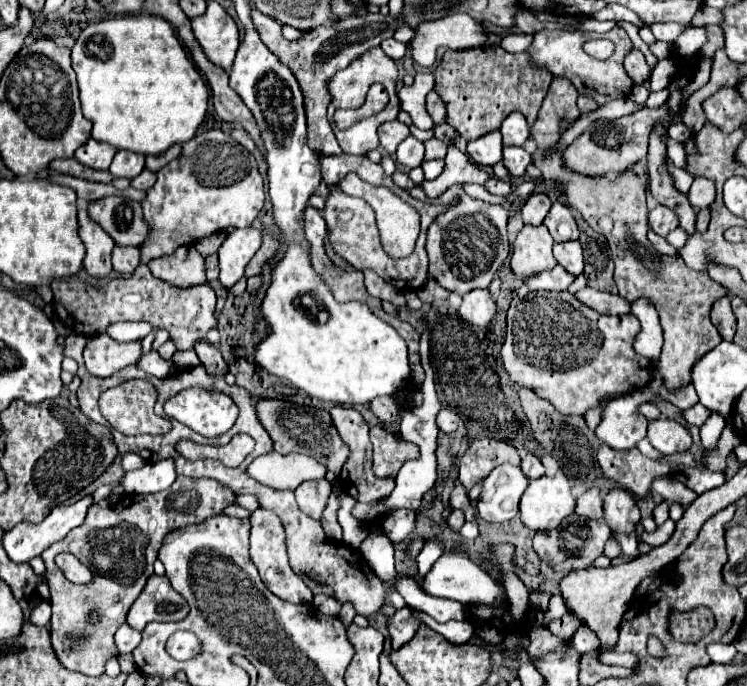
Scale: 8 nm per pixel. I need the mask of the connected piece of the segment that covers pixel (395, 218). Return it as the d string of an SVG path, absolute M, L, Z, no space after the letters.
M347 174L339 182L339 190L354 197L365 198L368 195L367 202L375 210L377 226L381 232L381 244L383 244L387 254L391 254L393 258L403 258L403 256L409 256L413 252L417 236L419 236L419 212L413 206L403 202L397 194L393 194L385 186L373 186L363 181L357 174Z

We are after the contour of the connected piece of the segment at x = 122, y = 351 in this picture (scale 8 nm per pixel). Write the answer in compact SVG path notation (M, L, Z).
M99 334L87 342L83 356L85 356L85 366L91 374L107 378L117 370L135 364L143 356L143 350L141 350L141 340L119 344L111 340L107 334Z

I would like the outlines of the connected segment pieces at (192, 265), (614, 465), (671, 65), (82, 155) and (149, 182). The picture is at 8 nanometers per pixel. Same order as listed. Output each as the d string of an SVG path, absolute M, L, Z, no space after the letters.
M181 246L171 256L151 260L149 270L155 278L171 282L175 288L199 286L207 282L203 256L195 250L195 246Z
M607 444L599 446L599 464L603 468L603 474L611 480L617 482L617 486L629 490L637 498L647 498L651 482L657 476L667 476L671 474L673 466L697 466L691 452L685 454L673 454L665 456L665 462L655 462L643 456L637 448L633 450L615 450L609 448Z
M670 56L658 61L654 70L652 70L649 81L650 92L657 92L668 86L673 76L679 71L678 63L675 58Z
M89 138L81 148L77 148L75 158L83 166L89 166L95 170L109 170L115 152L117 152L115 146L111 146L107 142L99 142L95 138Z
M143 170L137 178L131 180L131 186L137 190L149 190L155 184L155 174L151 170Z

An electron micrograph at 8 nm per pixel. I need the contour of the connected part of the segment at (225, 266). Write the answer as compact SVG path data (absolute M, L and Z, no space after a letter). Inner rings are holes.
M253 226L243 230L233 230L223 246L219 248L219 280L225 288L231 288L237 280L243 278L245 266L255 256L261 246L261 232Z

